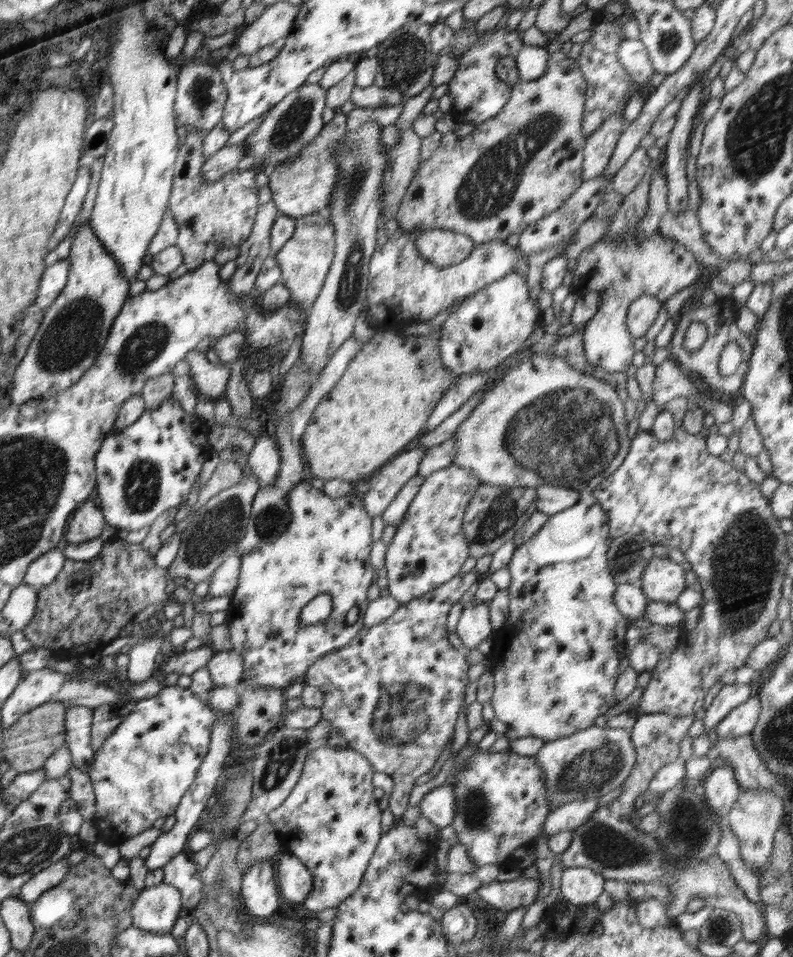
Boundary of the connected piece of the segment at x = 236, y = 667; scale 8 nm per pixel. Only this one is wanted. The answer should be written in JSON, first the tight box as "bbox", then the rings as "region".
{"bbox":[206,650,244,692],"region":[[[232,650],[214,652],[206,667],[214,685],[228,687],[232,692],[238,688],[244,673],[242,656]]]}

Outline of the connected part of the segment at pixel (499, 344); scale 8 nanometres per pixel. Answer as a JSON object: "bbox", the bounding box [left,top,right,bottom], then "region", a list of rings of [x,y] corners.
{"bbox":[438,272,541,376],"region":[[[514,272],[503,276],[500,280],[481,288],[474,295],[467,296],[450,307],[448,318],[444,320],[442,330],[438,332],[441,364],[448,372],[453,372],[458,376],[488,372],[497,368],[498,364],[523,346],[525,340],[534,331],[536,322],[541,319],[541,313],[539,303],[530,296],[524,273]]]}

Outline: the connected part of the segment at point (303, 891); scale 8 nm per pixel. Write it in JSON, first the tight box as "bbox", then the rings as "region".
{"bbox":[275,851,312,902],"region":[[[287,851],[279,858],[275,877],[280,894],[288,902],[303,902],[312,888],[312,873]]]}

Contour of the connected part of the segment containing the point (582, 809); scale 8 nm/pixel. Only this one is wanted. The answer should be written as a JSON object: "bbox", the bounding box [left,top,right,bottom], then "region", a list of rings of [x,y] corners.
{"bbox":[541,799,600,837],"region":[[[599,799],[573,801],[549,812],[541,828],[541,834],[550,837],[562,831],[573,831],[590,821],[592,813],[600,808]]]}

